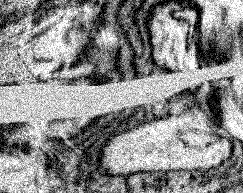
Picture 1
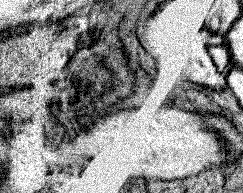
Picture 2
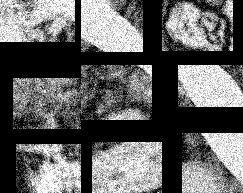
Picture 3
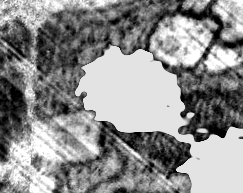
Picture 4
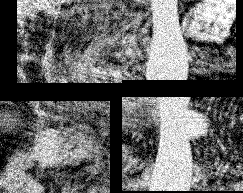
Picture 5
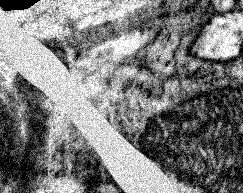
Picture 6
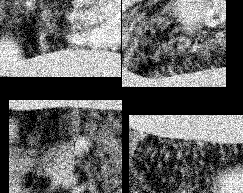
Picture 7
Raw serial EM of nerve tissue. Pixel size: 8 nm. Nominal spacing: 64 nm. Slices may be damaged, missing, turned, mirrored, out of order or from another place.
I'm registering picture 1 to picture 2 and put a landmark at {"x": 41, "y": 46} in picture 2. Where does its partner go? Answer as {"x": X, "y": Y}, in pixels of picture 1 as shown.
{"x": 20, "y": 45}

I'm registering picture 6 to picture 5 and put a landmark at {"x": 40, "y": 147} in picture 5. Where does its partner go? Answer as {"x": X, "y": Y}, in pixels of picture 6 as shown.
{"x": 55, "y": 184}

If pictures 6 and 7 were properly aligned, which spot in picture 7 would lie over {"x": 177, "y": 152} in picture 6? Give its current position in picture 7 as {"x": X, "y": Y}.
{"x": 175, "y": 167}

